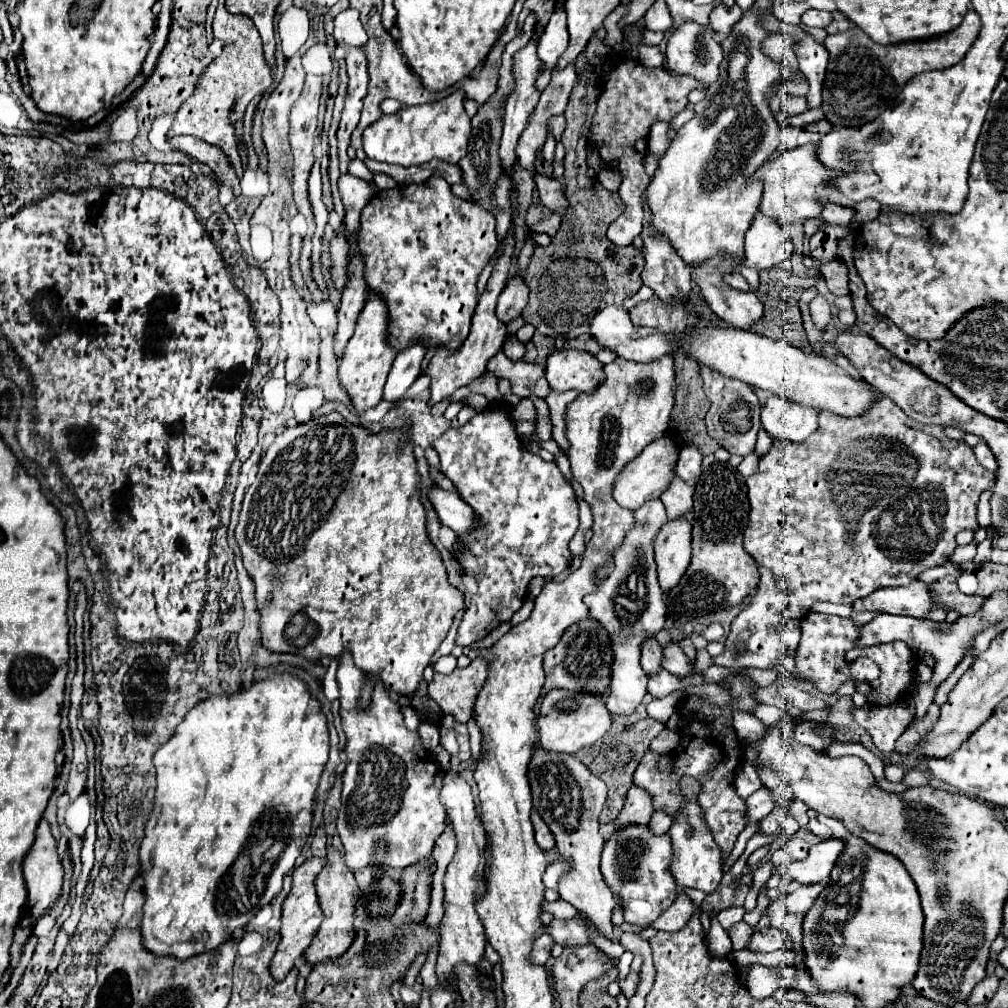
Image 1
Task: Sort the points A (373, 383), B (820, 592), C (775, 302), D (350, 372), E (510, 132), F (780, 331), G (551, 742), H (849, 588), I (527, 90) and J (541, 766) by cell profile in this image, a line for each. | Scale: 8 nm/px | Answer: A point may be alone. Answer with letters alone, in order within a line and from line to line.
A D
B H
C F
E I
G
J

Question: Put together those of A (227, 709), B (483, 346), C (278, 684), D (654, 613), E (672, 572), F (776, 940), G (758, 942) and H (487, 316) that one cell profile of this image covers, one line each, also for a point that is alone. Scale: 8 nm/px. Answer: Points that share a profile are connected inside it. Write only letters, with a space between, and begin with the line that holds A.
A C
B H
D
E
F G

